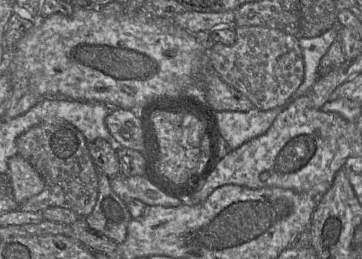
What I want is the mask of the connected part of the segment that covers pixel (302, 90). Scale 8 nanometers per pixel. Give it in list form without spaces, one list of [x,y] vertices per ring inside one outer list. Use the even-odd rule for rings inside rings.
[[[336,25],[316,37],[298,39],[304,61],[304,78],[301,85],[292,95],[292,99],[308,93],[318,79],[318,68],[321,58],[328,51],[334,41],[338,39],[339,26]]]

